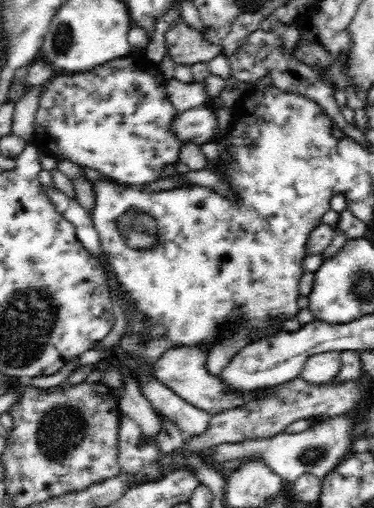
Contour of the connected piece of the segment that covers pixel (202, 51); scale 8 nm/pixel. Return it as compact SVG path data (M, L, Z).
M182 19L171 31L167 31L165 42L166 51L170 52L178 65L208 62L225 53L222 45L209 42L201 32L187 27Z

